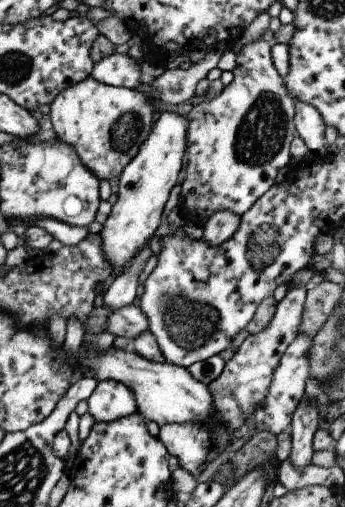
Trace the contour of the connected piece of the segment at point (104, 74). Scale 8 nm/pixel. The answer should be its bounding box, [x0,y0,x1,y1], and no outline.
[90,53,140,89]

